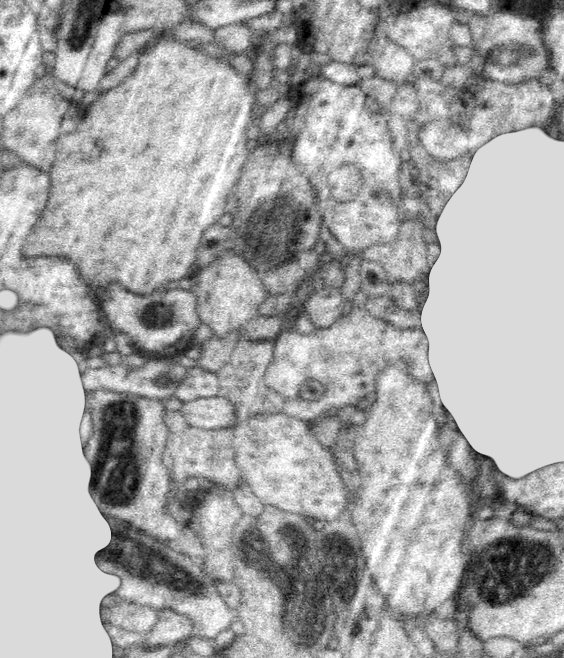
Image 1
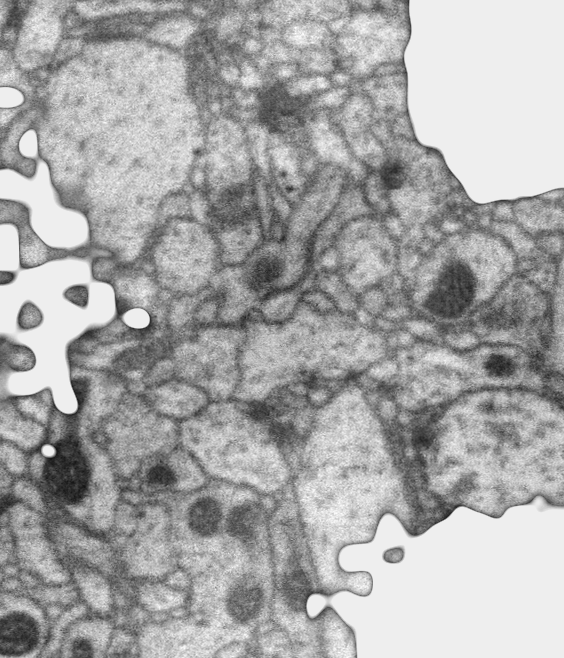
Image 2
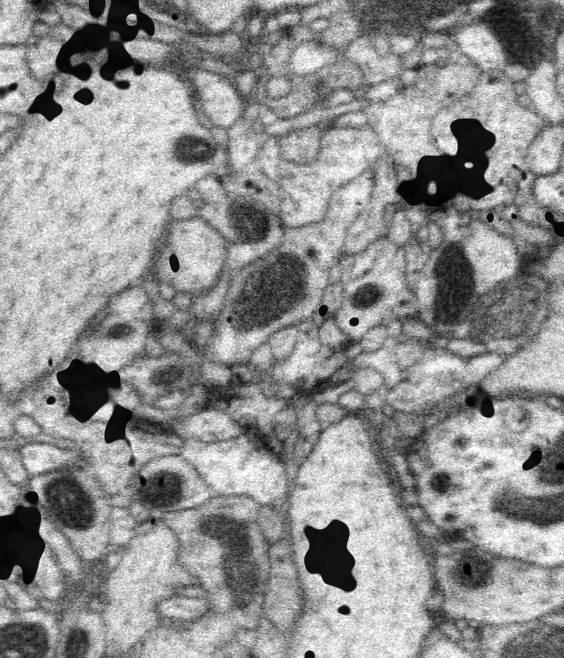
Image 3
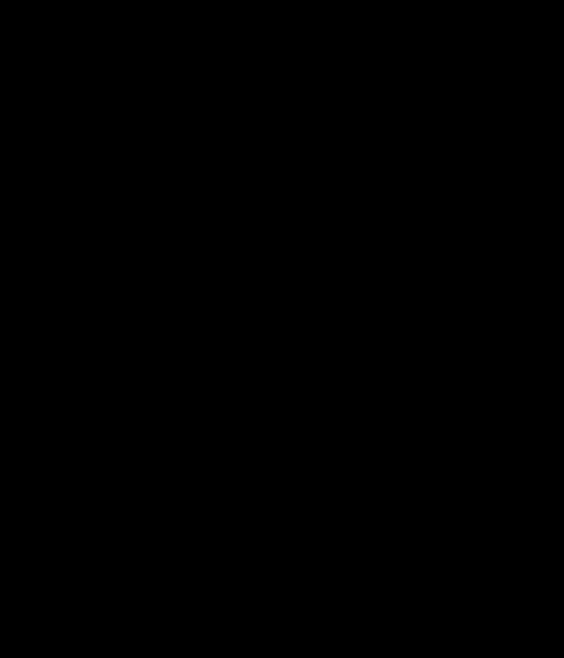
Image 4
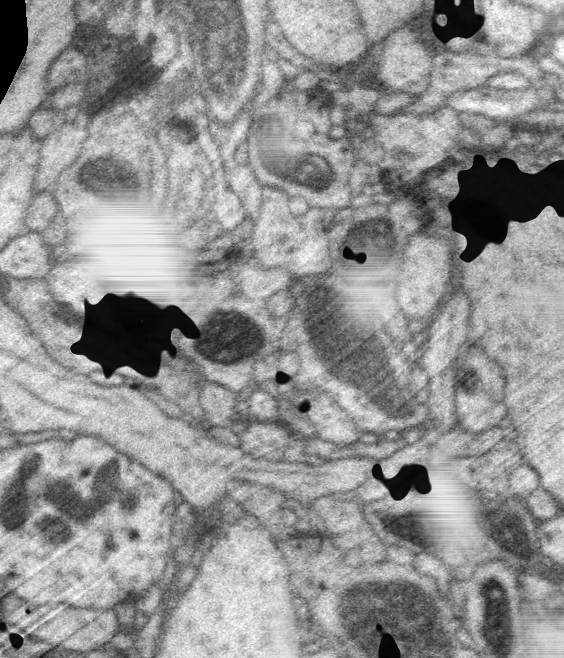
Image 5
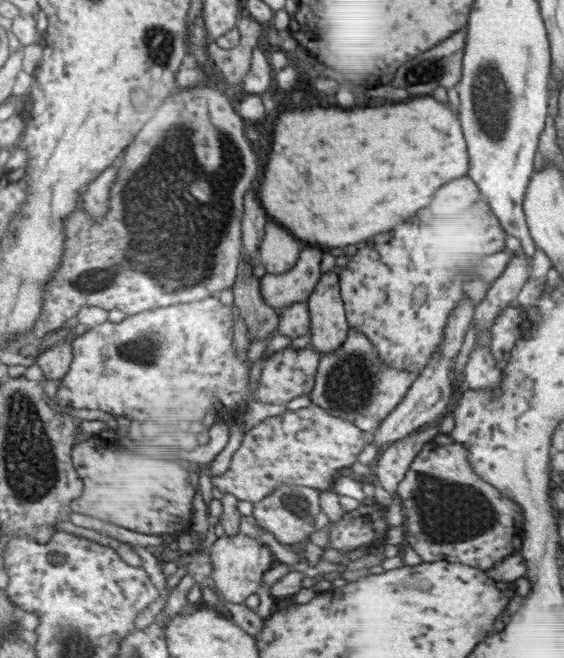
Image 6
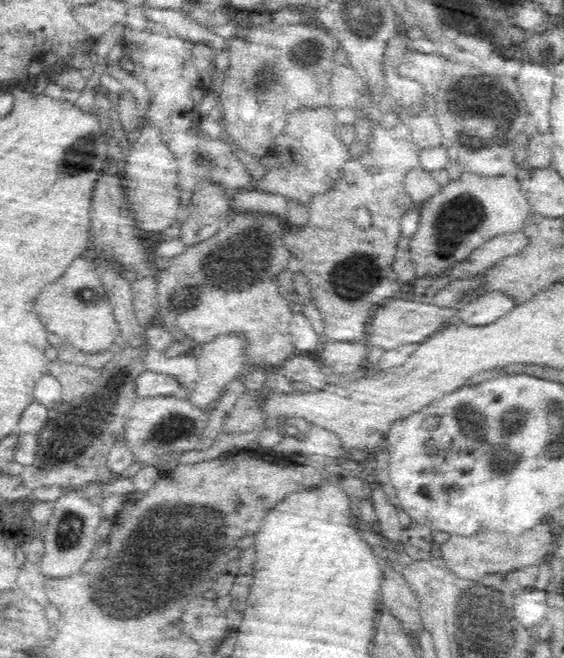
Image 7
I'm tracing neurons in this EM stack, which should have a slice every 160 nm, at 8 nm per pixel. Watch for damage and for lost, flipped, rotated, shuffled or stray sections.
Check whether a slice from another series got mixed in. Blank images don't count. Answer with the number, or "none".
6

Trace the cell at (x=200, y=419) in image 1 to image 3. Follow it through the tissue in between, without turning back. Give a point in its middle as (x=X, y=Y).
(x=212, y=426)

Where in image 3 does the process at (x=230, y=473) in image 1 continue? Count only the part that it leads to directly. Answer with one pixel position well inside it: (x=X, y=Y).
(x=116, y=446)

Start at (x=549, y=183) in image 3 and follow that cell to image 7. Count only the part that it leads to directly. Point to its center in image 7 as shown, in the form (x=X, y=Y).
(x=548, y=197)

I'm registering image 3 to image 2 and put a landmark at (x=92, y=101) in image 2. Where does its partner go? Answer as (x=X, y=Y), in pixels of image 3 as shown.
(x=108, y=103)

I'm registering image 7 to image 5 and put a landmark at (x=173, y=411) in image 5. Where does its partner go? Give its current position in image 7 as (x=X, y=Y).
(x=402, y=356)

